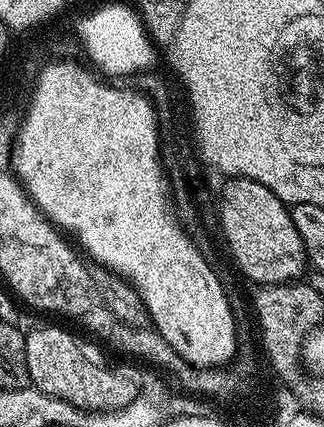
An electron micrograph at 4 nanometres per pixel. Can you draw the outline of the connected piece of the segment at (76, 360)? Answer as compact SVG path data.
M36 327L25 334L24 340L30 384L42 393L61 398L86 411L122 410L138 398L135 381L119 375L108 364L107 357L100 352L99 342L87 343L64 327Z

